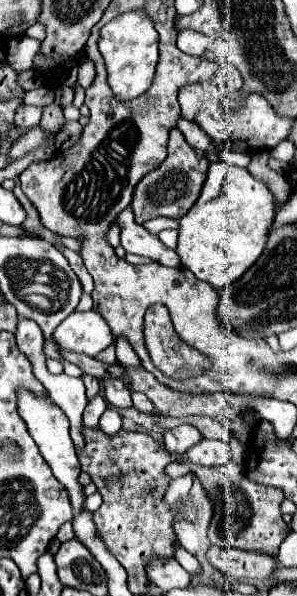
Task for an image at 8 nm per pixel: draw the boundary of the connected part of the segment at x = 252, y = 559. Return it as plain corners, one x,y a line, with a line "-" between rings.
212,546
206,554
208,562
236,580
268,580
278,568
276,556
254,550

